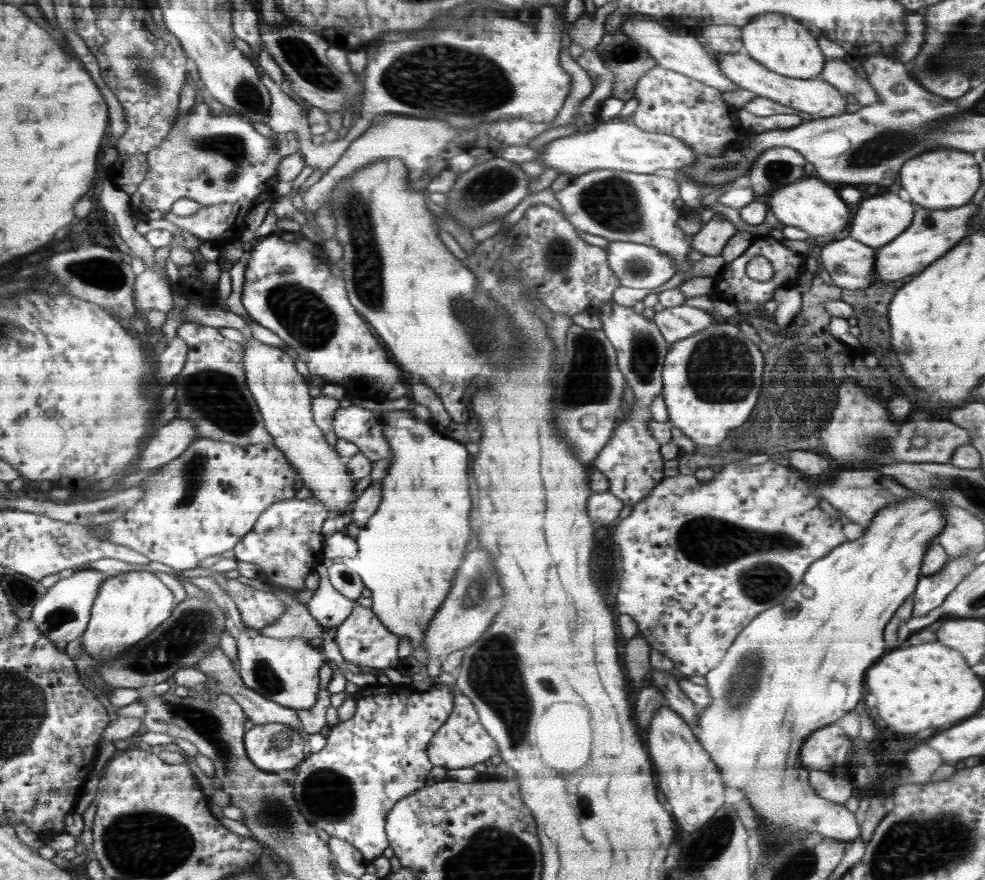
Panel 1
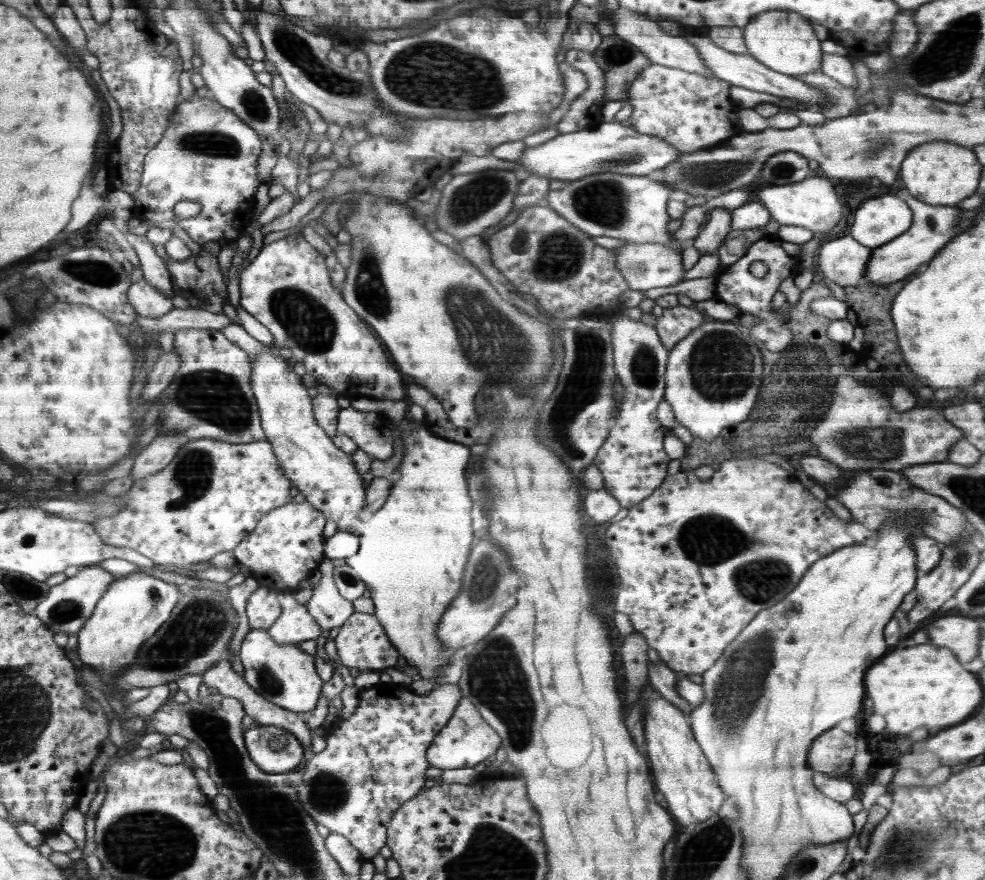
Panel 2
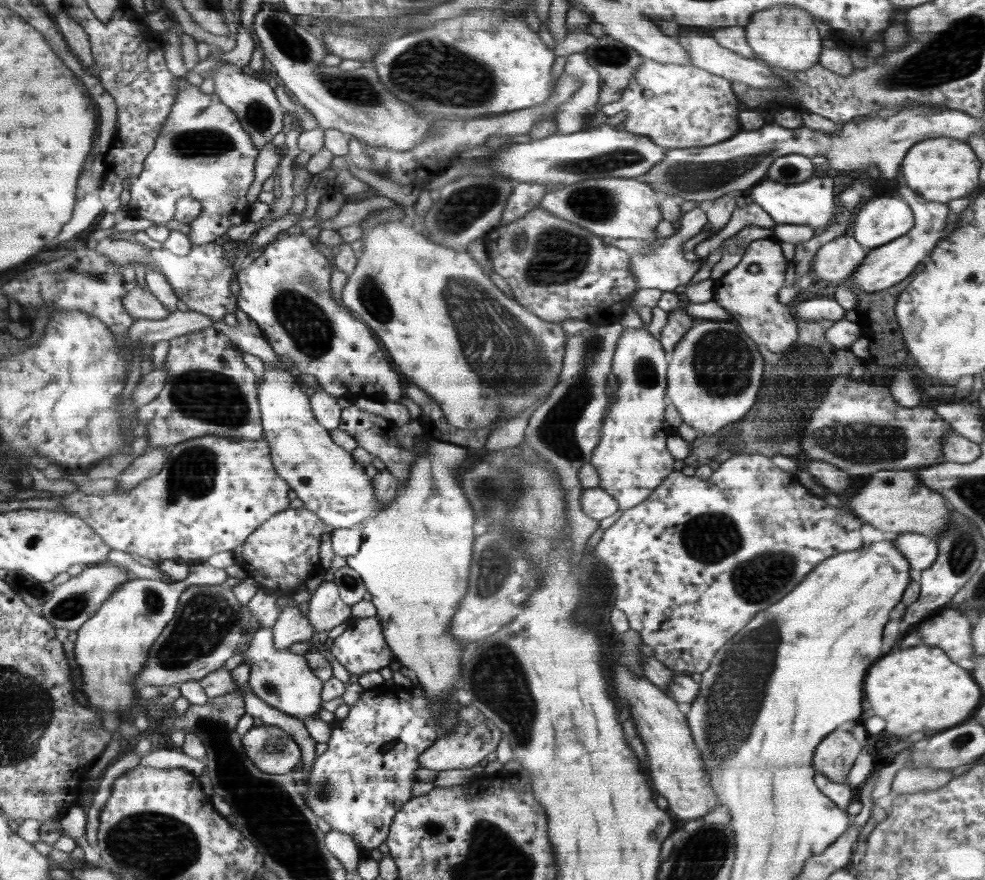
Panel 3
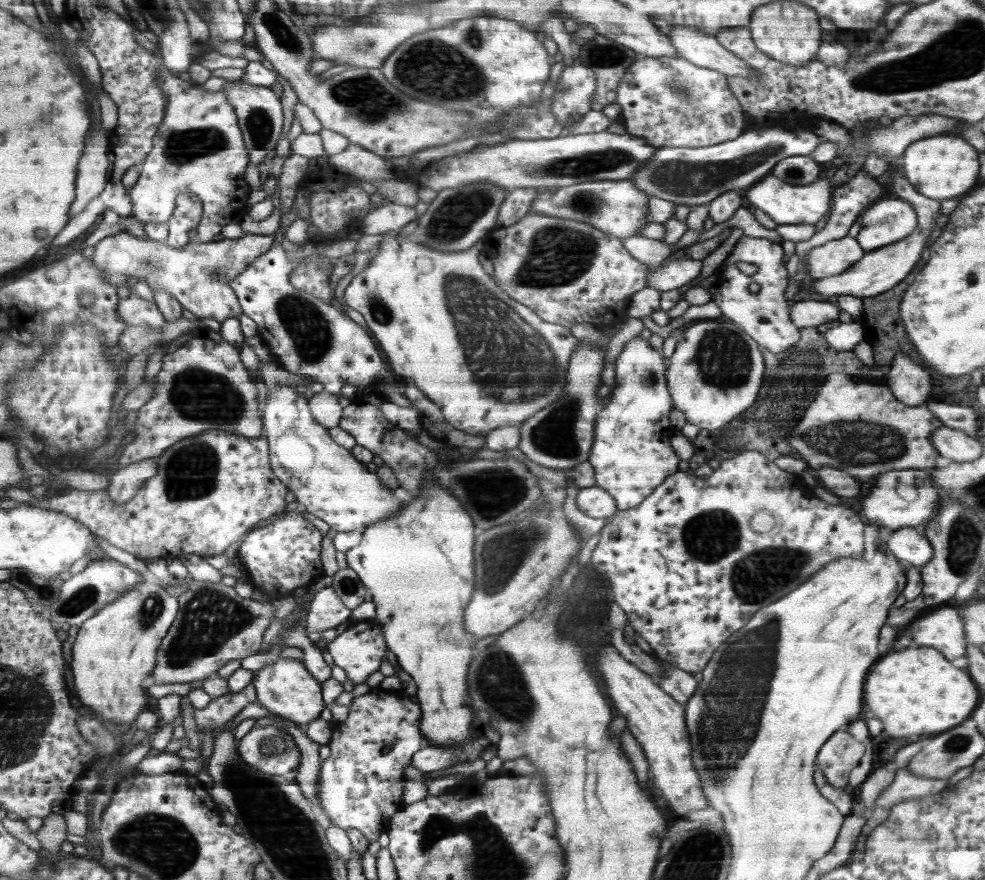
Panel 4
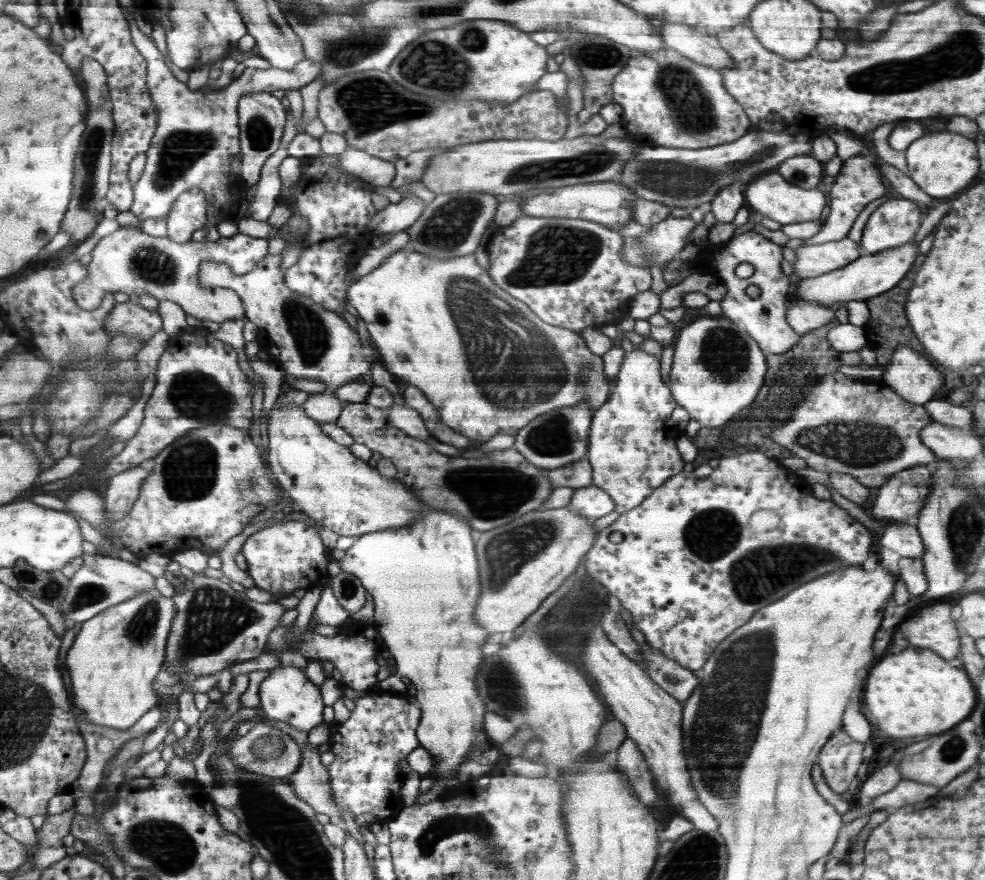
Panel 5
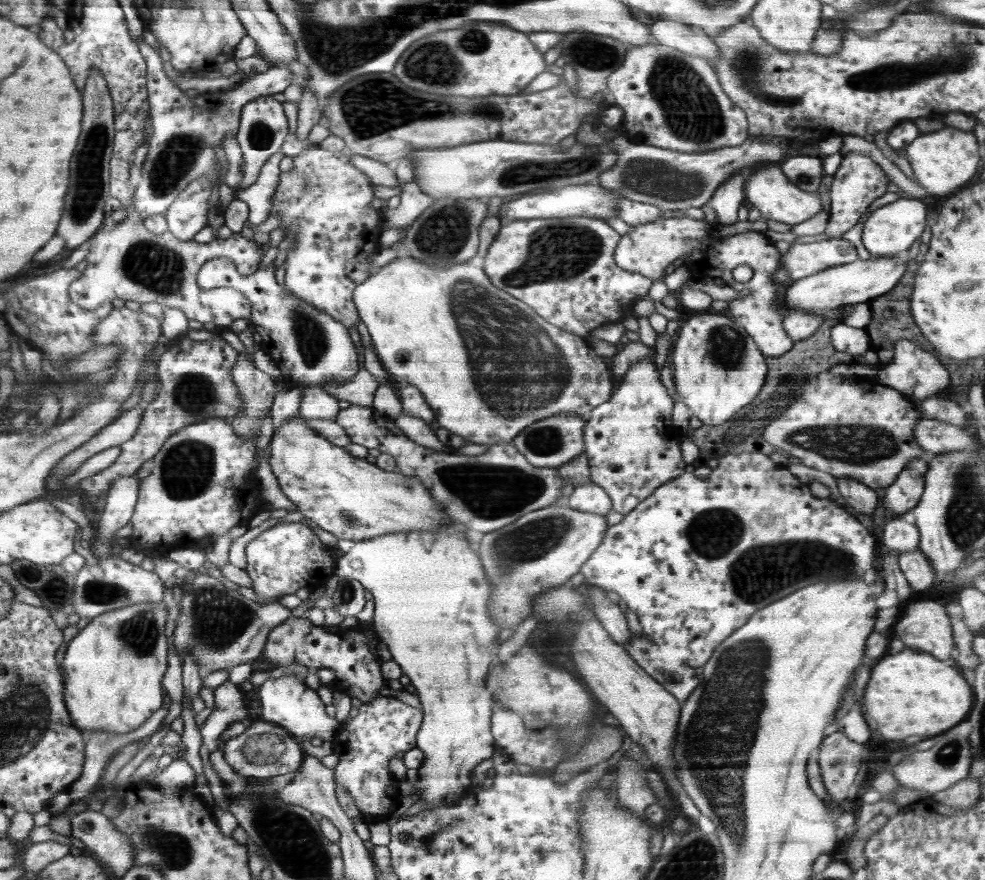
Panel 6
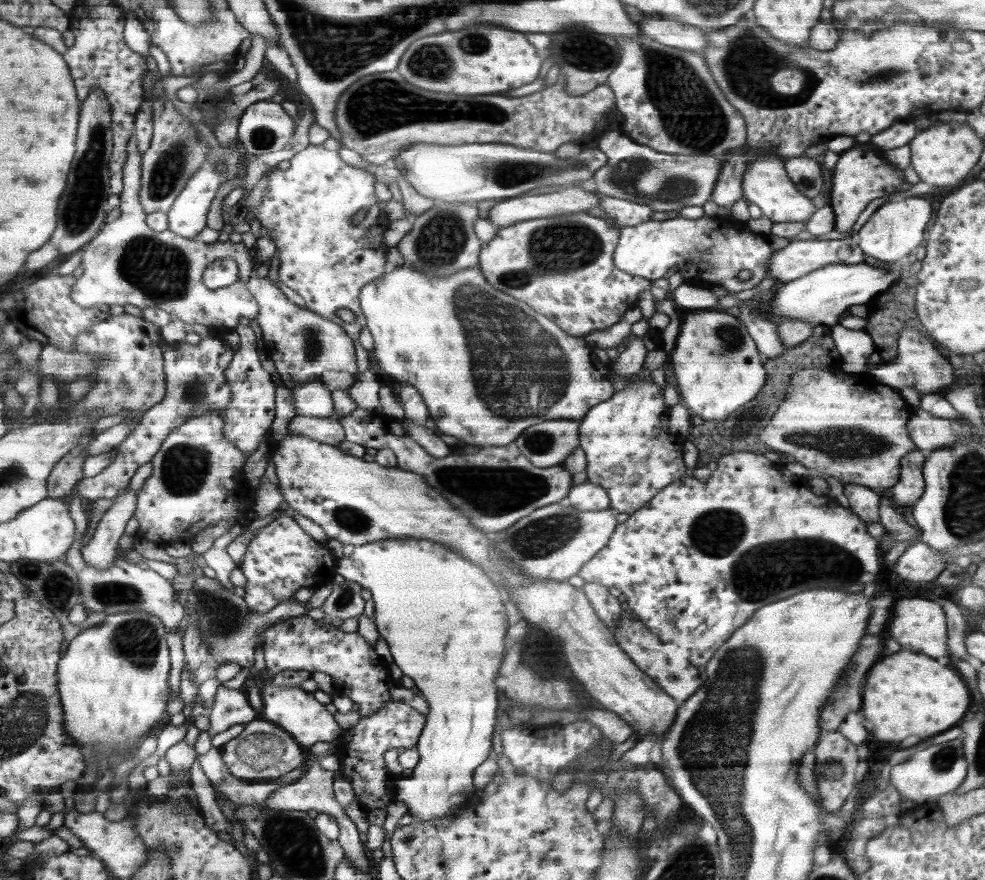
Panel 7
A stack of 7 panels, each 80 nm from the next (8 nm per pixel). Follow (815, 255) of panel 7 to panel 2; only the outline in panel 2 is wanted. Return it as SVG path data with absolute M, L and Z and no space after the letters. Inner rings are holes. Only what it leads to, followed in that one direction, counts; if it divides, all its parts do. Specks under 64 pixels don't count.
M850 235L826 240L821 245L820 253L817 256L818 268L822 272L821 278L829 278L832 282L836 282L843 287L861 284L868 263L872 260L873 251L869 246L864 246Z

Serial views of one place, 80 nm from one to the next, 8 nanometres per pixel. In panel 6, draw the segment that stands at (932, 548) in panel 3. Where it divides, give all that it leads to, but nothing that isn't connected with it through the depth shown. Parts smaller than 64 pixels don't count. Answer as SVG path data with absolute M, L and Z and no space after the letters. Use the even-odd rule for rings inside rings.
M892 517L882 529L884 530L883 543L891 552L899 554L918 549L919 531L914 524L907 524L903 519Z

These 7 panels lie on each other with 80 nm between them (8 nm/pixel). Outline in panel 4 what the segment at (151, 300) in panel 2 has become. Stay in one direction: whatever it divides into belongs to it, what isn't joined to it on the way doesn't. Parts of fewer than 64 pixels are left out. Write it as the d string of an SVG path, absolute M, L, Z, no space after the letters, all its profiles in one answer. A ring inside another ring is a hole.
M135 292L126 299L120 300L117 313L125 320L127 326L160 328L165 323L165 318L161 310L158 310L155 301L140 299Z

